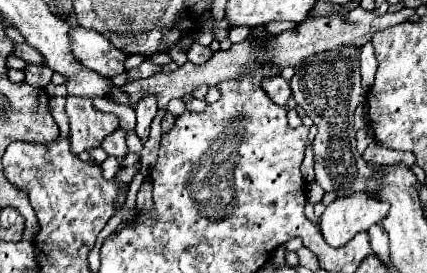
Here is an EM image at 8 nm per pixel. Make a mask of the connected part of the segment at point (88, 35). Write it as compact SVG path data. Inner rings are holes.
M84 27L70 29L70 37L72 53L84 67L100 73L102 77L124 73L124 61L128 55L114 47L108 37Z

